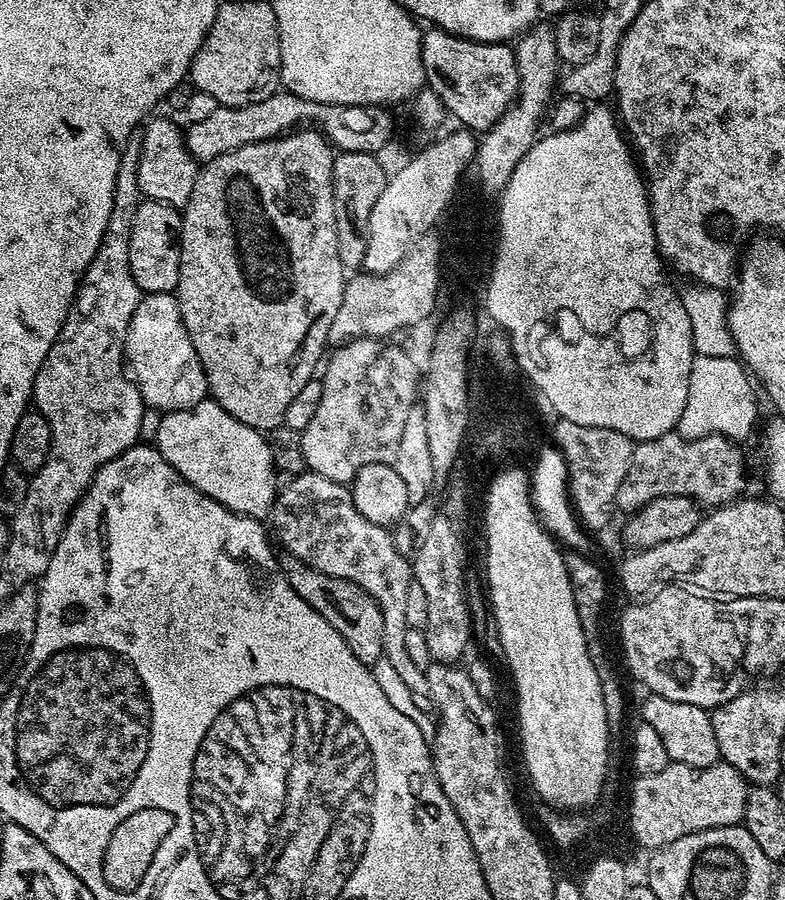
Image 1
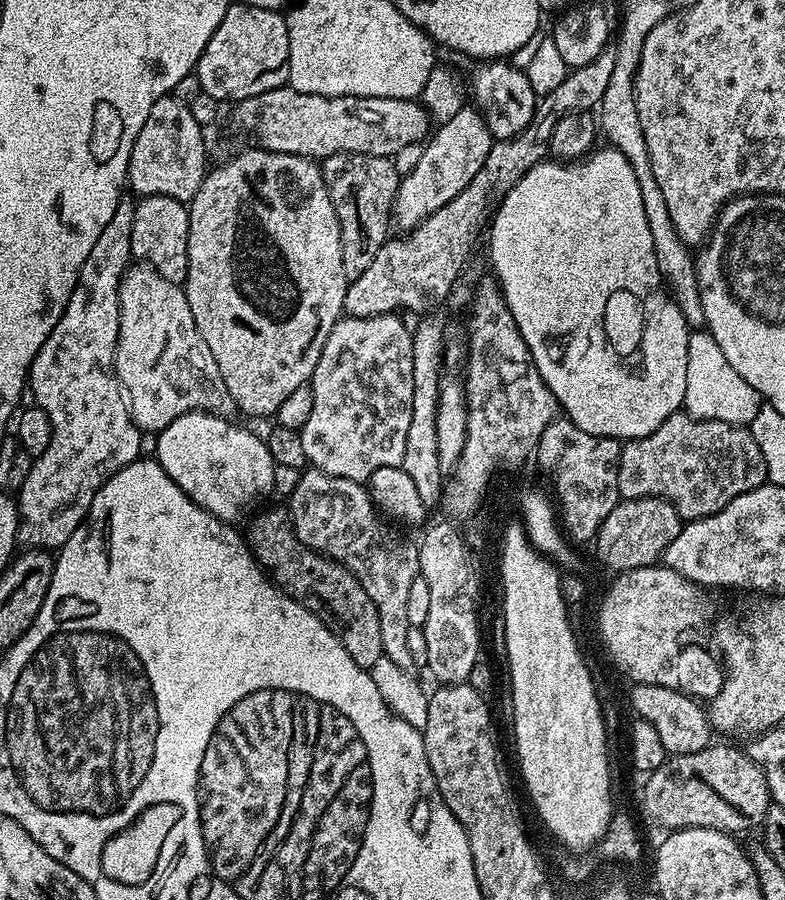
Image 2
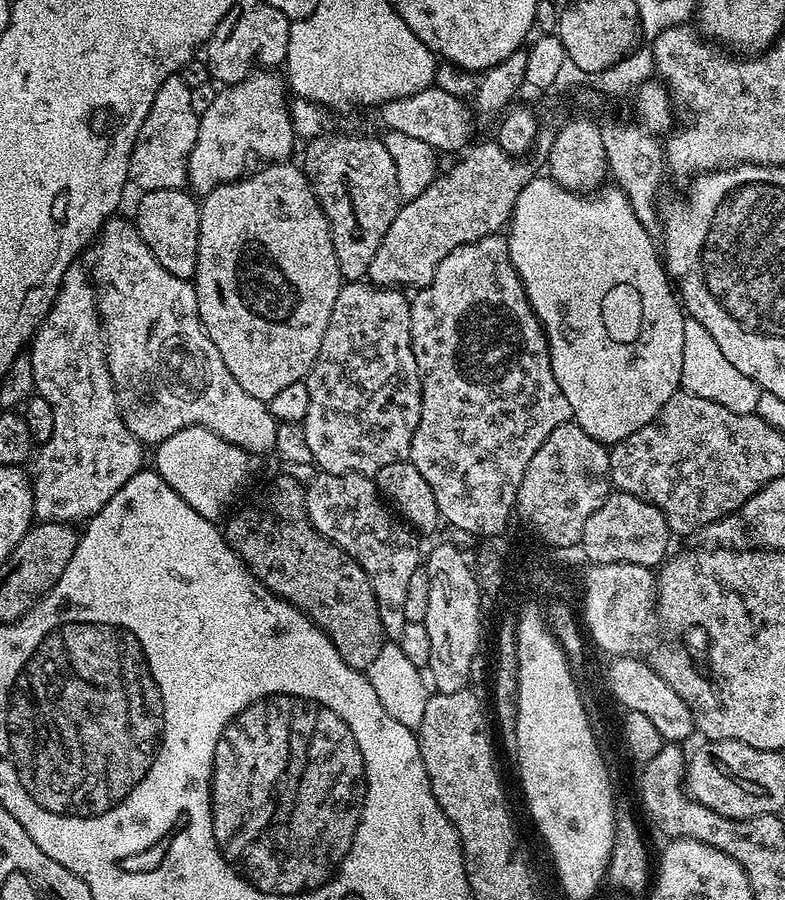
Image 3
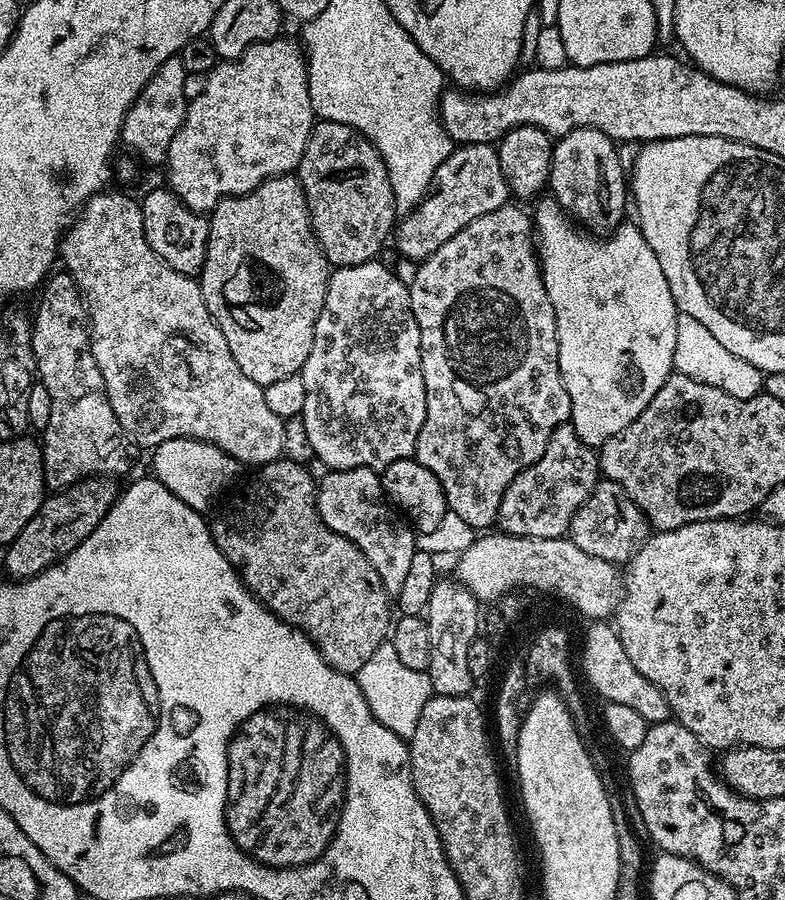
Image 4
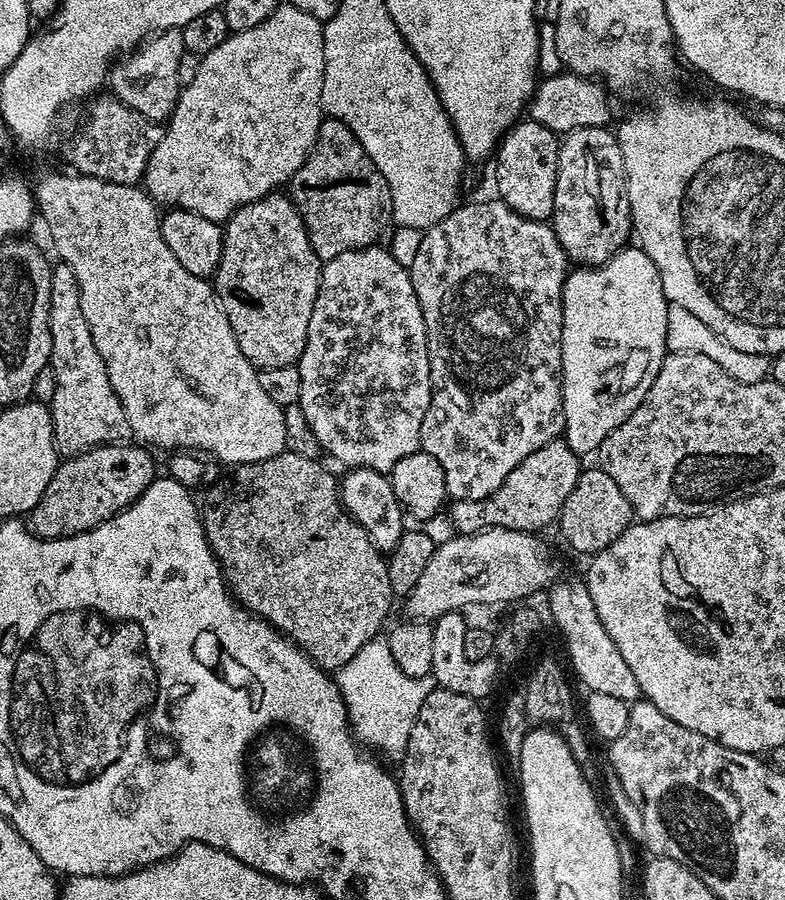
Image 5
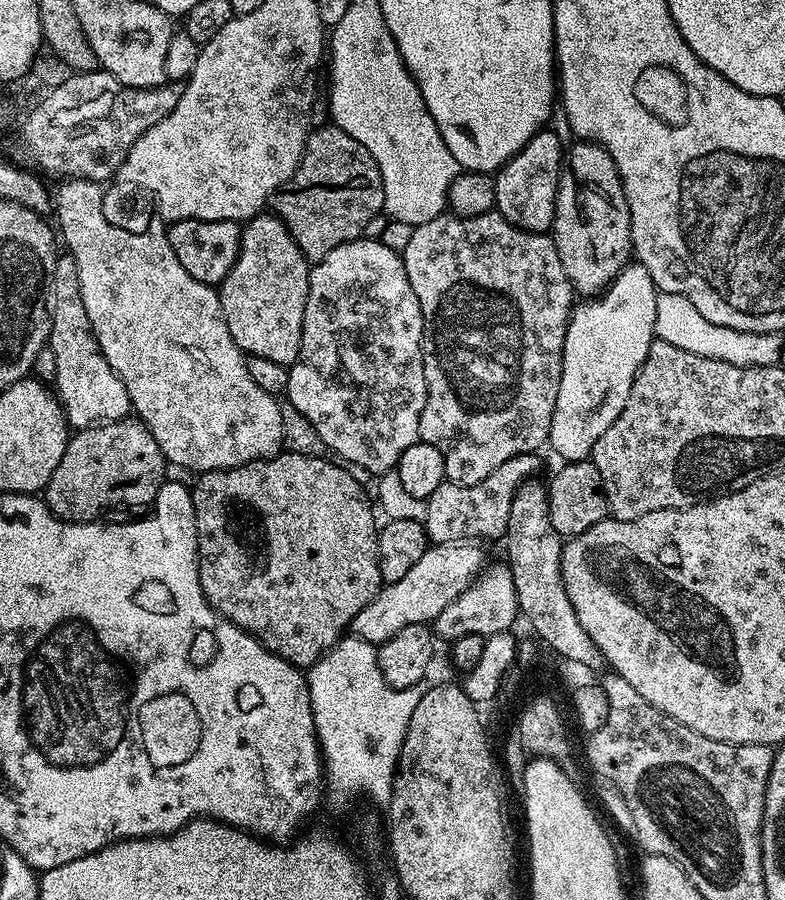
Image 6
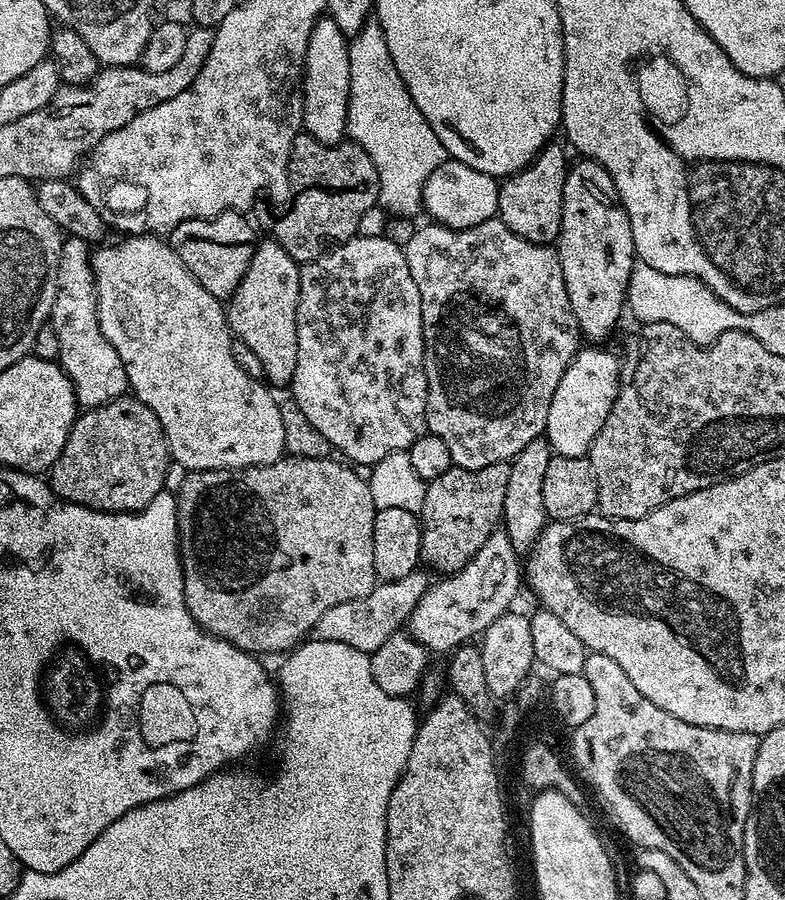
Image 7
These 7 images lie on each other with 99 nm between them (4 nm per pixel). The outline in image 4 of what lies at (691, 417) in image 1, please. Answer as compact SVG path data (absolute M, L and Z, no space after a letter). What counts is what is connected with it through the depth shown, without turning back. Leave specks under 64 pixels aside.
M678 311L678 335L674 341L674 362L673 369L684 376L694 378L698 382L706 382L708 386L714 386L718 390L726 390L734 398L754 398L761 395L765 373L758 370L758 366L750 366L743 358L737 358L730 354L702 322L690 318L690 314Z

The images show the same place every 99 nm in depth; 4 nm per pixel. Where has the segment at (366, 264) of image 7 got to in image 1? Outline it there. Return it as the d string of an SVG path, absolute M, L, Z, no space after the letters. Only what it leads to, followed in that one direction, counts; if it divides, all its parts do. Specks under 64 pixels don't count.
M383 339L349 340L333 352L336 353L332 357L327 357L328 365L326 360L322 368L322 399L318 401L318 410L314 410L310 426L300 433L302 454L308 463L307 471L322 474L322 478L330 478L339 484L351 485L362 466L395 465L406 418L410 418L410 410L418 404L418 385L422 376L416 372L410 358L396 342L385 342Z

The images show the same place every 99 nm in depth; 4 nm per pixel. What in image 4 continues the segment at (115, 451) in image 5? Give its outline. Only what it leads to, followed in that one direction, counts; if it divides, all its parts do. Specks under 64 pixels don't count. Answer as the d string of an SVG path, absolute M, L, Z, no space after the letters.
M89 478L79 480L74 486L63 490L53 491L45 495L40 504L38 514L22 526L18 538L7 545L4 556L4 568L9 572L9 577L17 581L27 580L45 572L52 564L59 564L64 557L76 549L92 531L106 518L116 501L118 487L112 478Z

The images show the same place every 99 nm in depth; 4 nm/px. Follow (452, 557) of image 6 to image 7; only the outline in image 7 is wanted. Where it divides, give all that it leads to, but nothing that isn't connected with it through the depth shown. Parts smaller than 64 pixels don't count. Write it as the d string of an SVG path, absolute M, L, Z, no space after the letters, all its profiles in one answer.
M417 570L406 574L406 578L398 578L377 583L366 598L354 598L350 602L338 602L338 606L330 606L322 618L312 627L311 635L326 642L346 642L346 646L354 646L354 650L362 650L371 654L386 642L394 633L401 631L408 615L418 606L418 602L430 587L429 573Z

